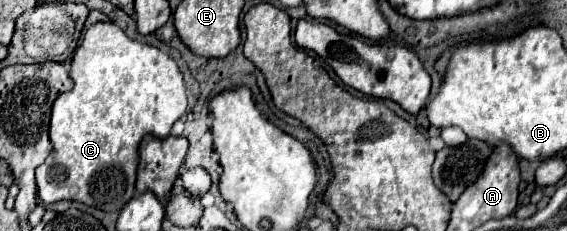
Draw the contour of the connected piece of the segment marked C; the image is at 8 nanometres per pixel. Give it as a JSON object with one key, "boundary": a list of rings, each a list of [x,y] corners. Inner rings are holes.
{"boundary":[[[95,22],[87,28],[81,46],[73,54],[69,74],[75,82],[73,90],[63,92],[53,104],[49,128],[53,150],[35,171],[38,196],[45,204],[59,200],[75,200],[87,206],[95,206],[103,212],[117,212],[135,196],[135,152],[139,148],[141,138],[147,134],[153,134],[157,138],[169,136],[175,120],[179,120],[187,110],[183,74],[169,54],[155,46],[131,40],[113,22]]]}

